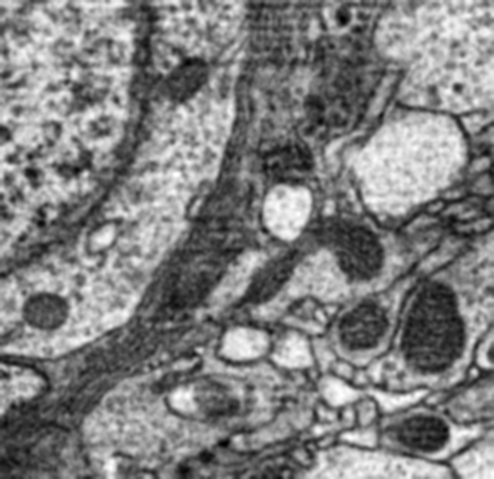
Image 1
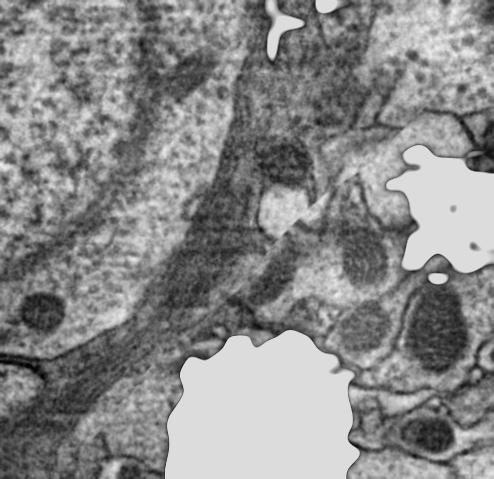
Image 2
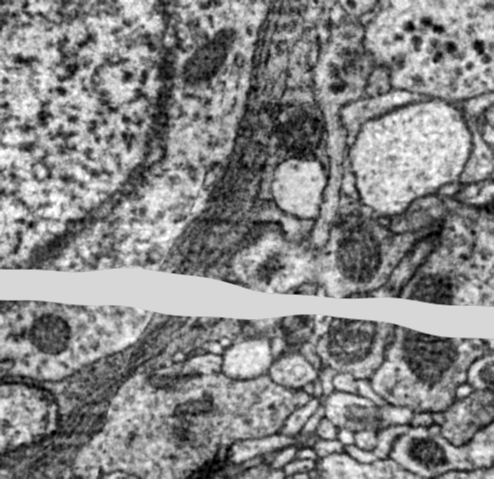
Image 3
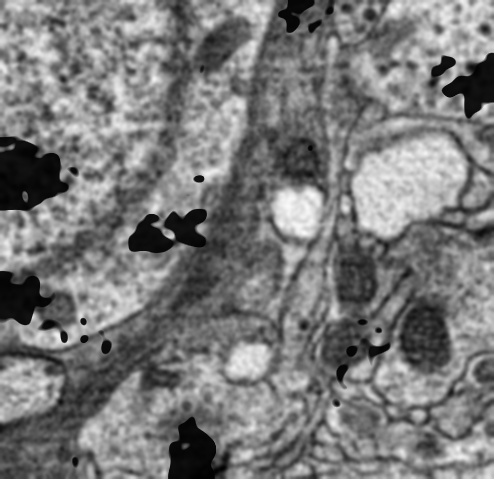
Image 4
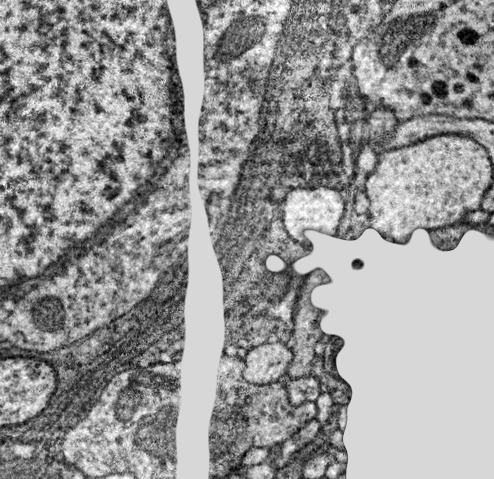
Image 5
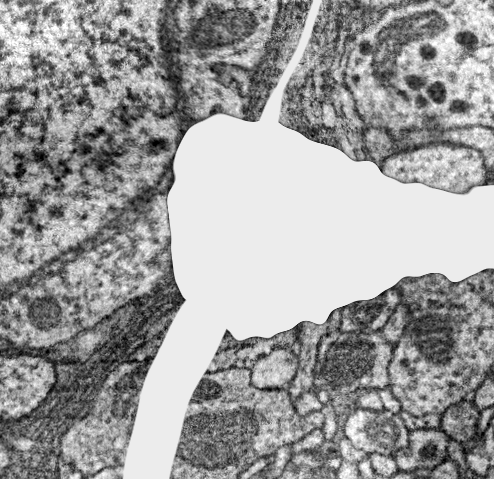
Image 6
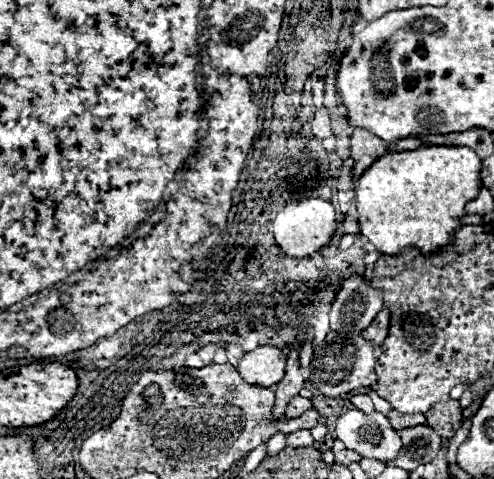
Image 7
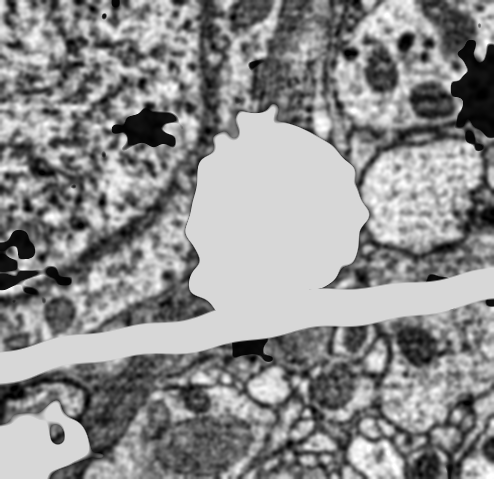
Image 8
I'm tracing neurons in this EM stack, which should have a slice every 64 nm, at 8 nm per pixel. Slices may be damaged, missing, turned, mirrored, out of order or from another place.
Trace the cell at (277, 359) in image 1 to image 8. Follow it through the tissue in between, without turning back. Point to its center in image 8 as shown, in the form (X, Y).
(302, 430)

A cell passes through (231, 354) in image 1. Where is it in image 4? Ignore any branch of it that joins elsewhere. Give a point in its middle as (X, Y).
(247, 362)

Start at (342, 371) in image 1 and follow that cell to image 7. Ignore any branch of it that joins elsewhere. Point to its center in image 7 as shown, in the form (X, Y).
(363, 403)

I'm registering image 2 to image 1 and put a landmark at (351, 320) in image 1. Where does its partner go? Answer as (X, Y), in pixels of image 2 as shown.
(355, 321)

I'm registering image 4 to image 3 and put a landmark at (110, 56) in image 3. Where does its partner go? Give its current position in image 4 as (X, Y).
(113, 53)

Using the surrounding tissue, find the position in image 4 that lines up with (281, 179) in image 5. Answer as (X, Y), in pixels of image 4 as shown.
(272, 179)

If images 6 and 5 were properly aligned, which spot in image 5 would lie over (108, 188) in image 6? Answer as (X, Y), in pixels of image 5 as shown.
(113, 192)

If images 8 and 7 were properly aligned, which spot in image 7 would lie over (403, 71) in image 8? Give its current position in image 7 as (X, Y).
(405, 88)

